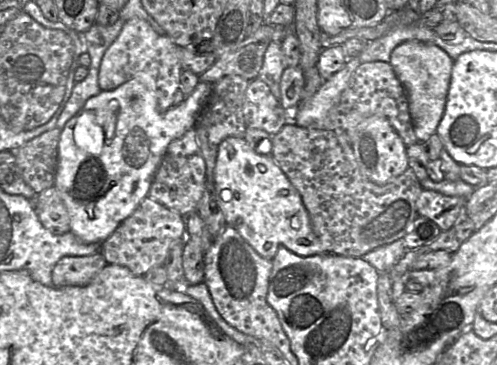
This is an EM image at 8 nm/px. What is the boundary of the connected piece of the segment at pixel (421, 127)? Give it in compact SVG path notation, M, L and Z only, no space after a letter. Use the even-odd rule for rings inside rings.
M410 40L392 51L389 63L406 91L415 135L424 142L436 133L444 114L454 60L434 44Z

